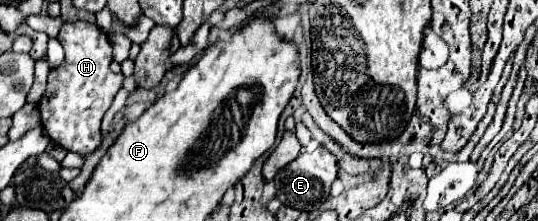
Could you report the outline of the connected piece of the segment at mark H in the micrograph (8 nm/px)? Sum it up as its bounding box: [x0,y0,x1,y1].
[39,22,125,156]

